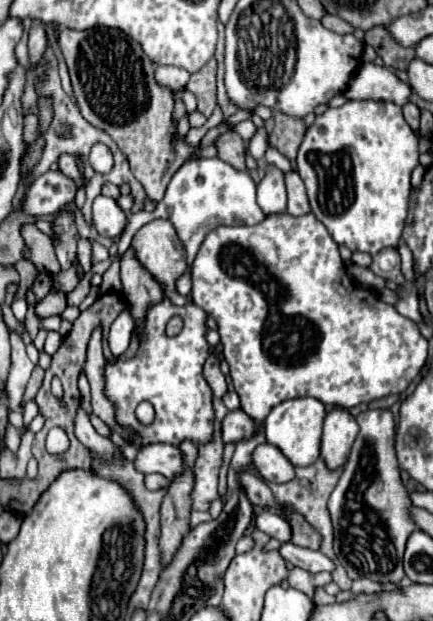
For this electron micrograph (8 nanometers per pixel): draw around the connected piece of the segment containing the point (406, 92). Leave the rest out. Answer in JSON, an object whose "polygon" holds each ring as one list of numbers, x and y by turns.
{"polygon":[[365,62,357,70,357,76,349,80,349,88,343,96,349,100,385,100,397,106,405,106,411,96,411,86,399,80,385,66]]}

